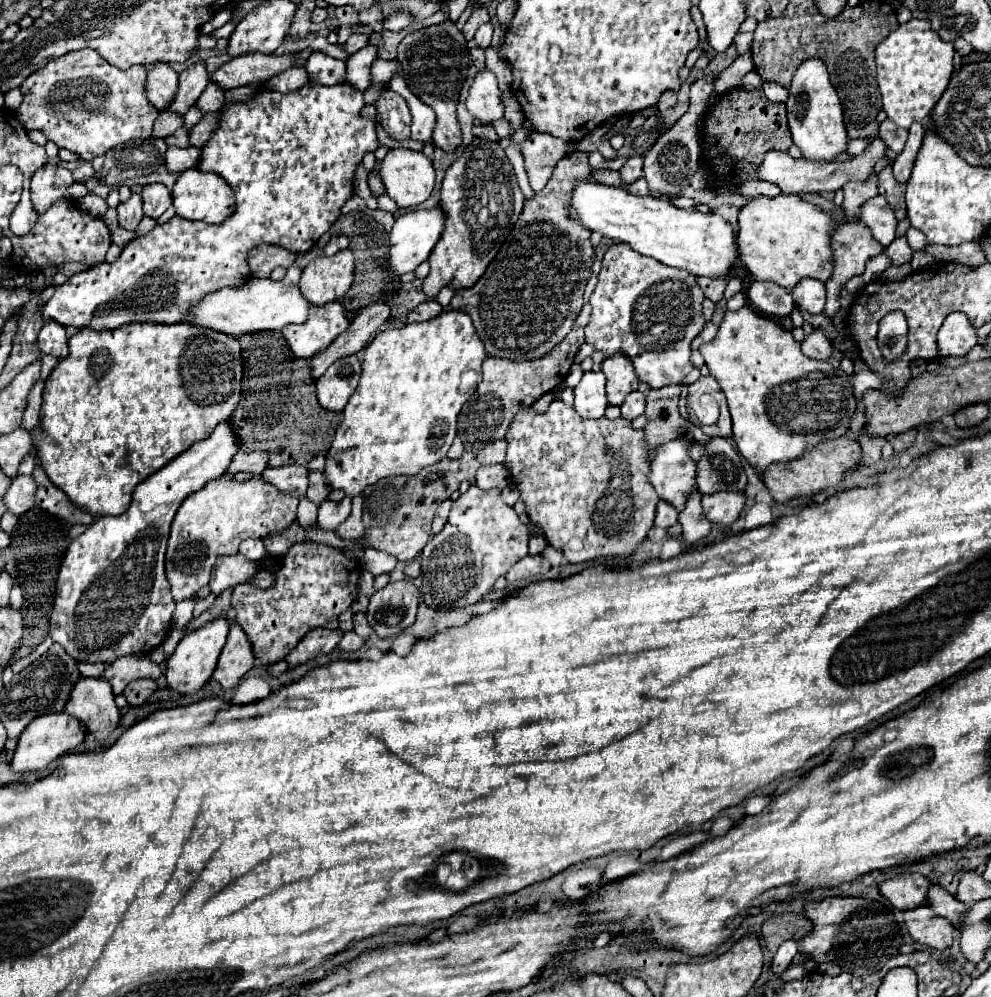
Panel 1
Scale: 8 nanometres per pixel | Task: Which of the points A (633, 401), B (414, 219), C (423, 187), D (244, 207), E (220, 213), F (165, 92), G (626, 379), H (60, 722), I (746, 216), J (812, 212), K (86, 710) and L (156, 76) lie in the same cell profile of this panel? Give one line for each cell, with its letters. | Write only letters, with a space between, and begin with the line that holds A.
A
B
C
D
E
F L
G
H
I J
K

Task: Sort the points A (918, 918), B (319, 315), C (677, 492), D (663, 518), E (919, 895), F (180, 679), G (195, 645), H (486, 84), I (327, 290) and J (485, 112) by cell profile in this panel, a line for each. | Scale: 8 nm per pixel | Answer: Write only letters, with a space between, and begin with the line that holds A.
A
B
C
D
E
F G
H J
I

